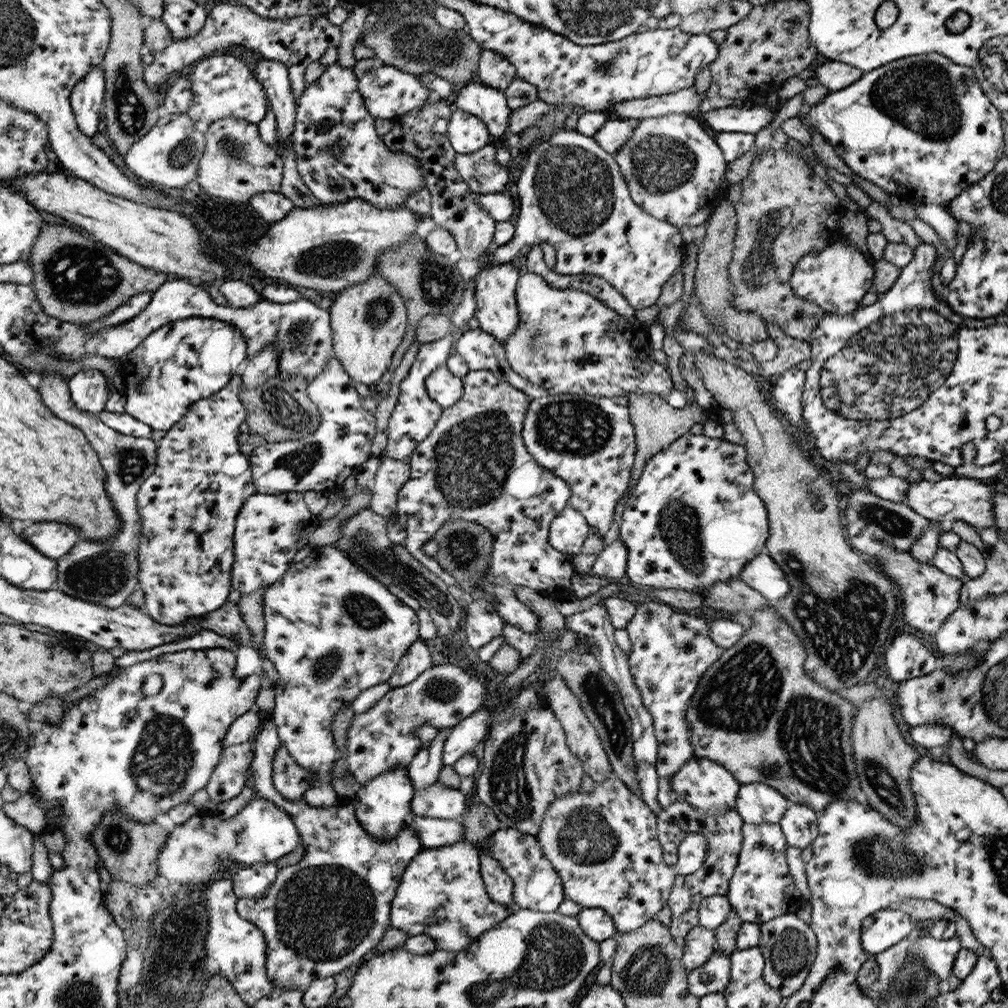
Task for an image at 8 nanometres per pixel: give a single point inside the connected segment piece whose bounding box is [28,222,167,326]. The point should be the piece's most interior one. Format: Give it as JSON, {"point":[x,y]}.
{"point":[79,280]}

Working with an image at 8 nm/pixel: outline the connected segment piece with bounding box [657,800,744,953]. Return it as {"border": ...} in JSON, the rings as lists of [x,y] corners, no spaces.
{"border":[[[676,801],[664,809],[657,818],[657,838],[662,846],[663,859],[673,865],[677,861],[678,847],[688,832],[700,833],[706,837],[707,853],[703,865],[689,875],[678,875],[674,881],[667,906],[671,910],[671,923],[668,930],[676,941],[678,953],[682,952],[685,936],[699,925],[698,912],[700,903],[707,896],[726,896],[729,884],[738,864],[738,854],[742,846],[741,832],[744,821],[735,807],[726,807],[724,811],[704,813],[694,809],[686,801]]]}

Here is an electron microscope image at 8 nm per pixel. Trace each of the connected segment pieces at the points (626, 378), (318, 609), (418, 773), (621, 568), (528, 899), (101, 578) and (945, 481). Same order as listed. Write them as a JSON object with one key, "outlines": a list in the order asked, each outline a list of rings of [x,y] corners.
{"outlines":[[[[530,272],[519,276],[515,292],[520,322],[516,332],[503,342],[503,346],[508,365],[522,378],[545,388],[550,395],[631,397],[636,393],[652,393],[667,399],[674,389],[666,364],[658,364],[652,358],[649,330],[636,316],[624,317],[586,292],[550,287],[541,276]]],[[[334,544],[313,548],[301,562],[293,562],[282,578],[269,586],[264,598],[263,652],[280,675],[274,684],[273,710],[280,742],[298,766],[310,770],[315,776],[303,798],[318,808],[335,807],[342,801],[329,781],[330,770],[340,758],[340,749],[333,735],[334,717],[338,711],[350,707],[361,692],[386,682],[393,675],[401,658],[418,640],[421,623],[417,610],[410,608]]],[[[440,728],[437,737],[430,744],[423,744],[408,766],[408,777],[415,791],[422,791],[439,781],[444,766],[443,746],[450,728]]],[[[619,538],[606,544],[594,562],[594,575],[597,577],[608,576],[608,578],[619,579],[626,583],[628,553],[626,545],[622,544]]],[[[514,828],[499,829],[488,840],[488,853],[513,880],[513,904],[516,908],[536,912],[556,912],[566,899],[560,875],[546,858],[534,835]]],[[[51,372],[40,376],[42,382],[37,389],[45,405],[61,420],[81,429],[97,451],[107,475],[106,491],[121,519],[121,530],[113,536],[113,539],[81,540],[68,554],[57,559],[58,590],[80,600],[106,605],[108,608],[121,607],[131,600],[136,586],[140,586],[138,575],[141,574],[141,564],[138,560],[138,551],[141,518],[137,507],[137,492],[141,484],[156,470],[158,444],[150,437],[120,434],[106,426],[98,413],[79,409],[71,399],[69,384],[59,374]]],[[[946,476],[938,482],[925,478],[912,482],[907,492],[907,504],[914,512],[928,520],[937,520],[949,527],[956,520],[963,520],[976,530],[980,528],[995,528],[994,512],[995,489],[992,482],[981,482],[962,476]]]]}

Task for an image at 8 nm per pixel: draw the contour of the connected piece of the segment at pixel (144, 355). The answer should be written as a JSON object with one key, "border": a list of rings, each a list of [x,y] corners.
{"border":[[[191,317],[162,326],[125,356],[120,370],[125,379],[125,412],[153,430],[170,431],[192,404],[230,385],[236,369],[247,356],[244,334],[225,321]]]}

